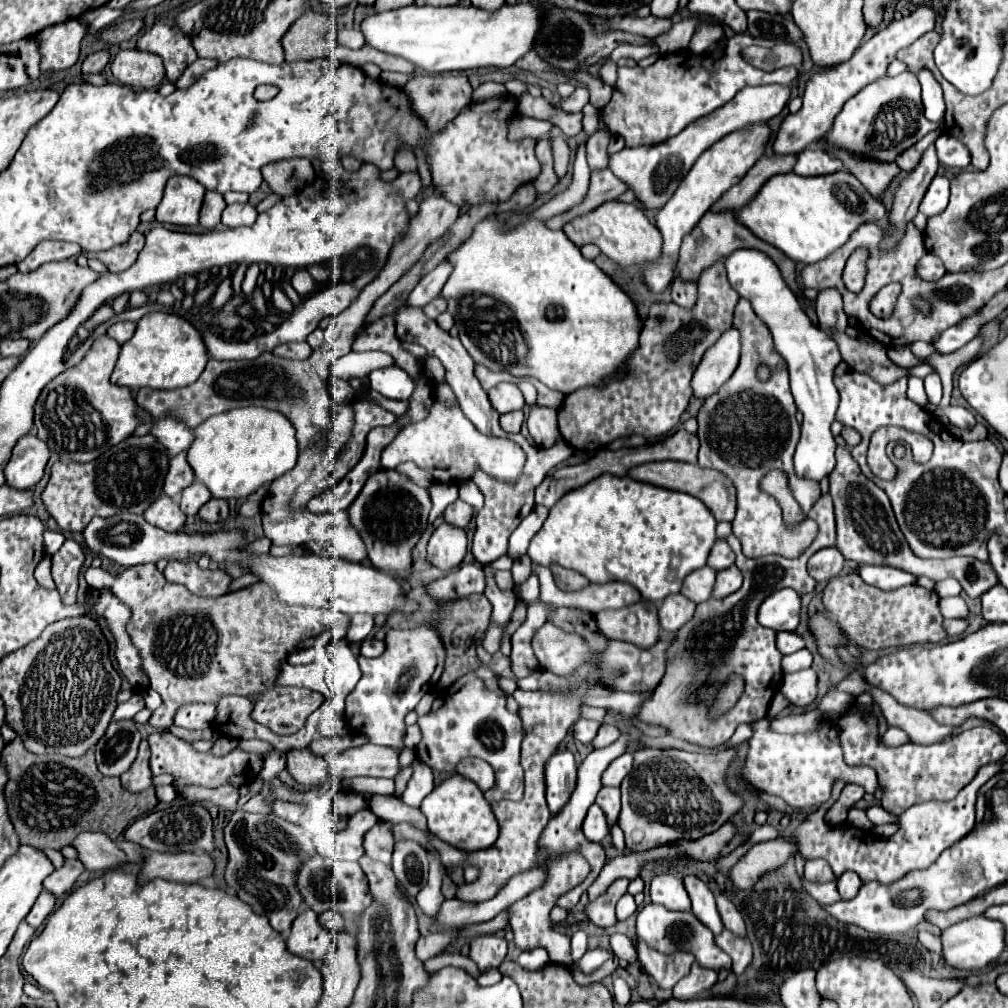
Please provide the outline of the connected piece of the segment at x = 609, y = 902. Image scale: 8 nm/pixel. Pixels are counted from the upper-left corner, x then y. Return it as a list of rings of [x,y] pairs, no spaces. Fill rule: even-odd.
[[[626,878],[615,880],[597,900],[593,900],[585,906],[585,914],[595,926],[611,928],[613,924],[617,924],[615,904],[623,894],[627,894],[629,883],[630,881]]]

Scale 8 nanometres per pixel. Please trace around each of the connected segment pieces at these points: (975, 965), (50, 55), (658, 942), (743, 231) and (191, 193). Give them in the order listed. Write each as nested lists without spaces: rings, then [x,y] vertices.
[[[973,916],[973,920],[963,920],[961,924],[953,924],[945,932],[941,932],[941,944],[943,944],[943,960],[949,966],[961,970],[981,970],[997,962],[999,954],[1005,950],[1005,928],[997,920],[989,920],[985,916]]]
[[[67,20],[39,32],[41,70],[65,70],[73,66],[79,58],[79,44],[85,34],[87,26],[79,20]]]
[[[647,904],[639,916],[637,916],[637,936],[643,938],[651,948],[663,952],[663,954],[673,954],[677,950],[687,950],[693,952],[697,962],[703,968],[711,968],[711,970],[731,970],[731,958],[719,950],[713,942],[713,932],[709,932],[709,928],[705,928],[695,916],[693,912],[673,912],[667,910],[665,906],[657,906],[657,904]]]
[[[707,212],[699,224],[693,228],[693,232],[689,236],[685,236],[683,244],[681,244],[681,250],[679,250],[679,260],[677,260],[677,276],[685,282],[697,282],[701,272],[709,266],[713,266],[719,258],[727,258],[731,252],[739,250],[739,248],[755,248],[755,250],[761,250],[765,252],[769,258],[773,258],[773,262],[779,266],[787,286],[799,296],[803,298],[803,290],[797,282],[797,270],[795,270],[795,262],[791,258],[787,258],[781,250],[777,250],[775,246],[769,246],[767,242],[755,238],[745,226],[741,226],[737,220],[735,220],[735,212]]]
[[[173,176],[165,186],[165,196],[157,206],[157,222],[175,226],[195,226],[203,204],[205,188],[189,176]]]

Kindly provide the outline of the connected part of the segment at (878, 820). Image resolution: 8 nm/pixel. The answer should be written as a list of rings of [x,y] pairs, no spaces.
[[[875,804],[875,806],[869,806],[867,810],[867,816],[869,816],[869,820],[873,822],[873,824],[897,824],[897,816],[893,816],[893,814],[889,814],[887,810],[883,810],[883,807],[879,806],[879,804]]]

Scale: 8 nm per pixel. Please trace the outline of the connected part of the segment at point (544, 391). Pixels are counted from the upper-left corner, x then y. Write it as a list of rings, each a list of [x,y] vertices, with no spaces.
[[[527,378],[535,388],[537,388],[537,404],[539,406],[545,406],[545,408],[553,408],[557,410],[563,402],[563,394],[555,392],[555,390],[549,390],[545,384],[541,384],[537,378]]]

